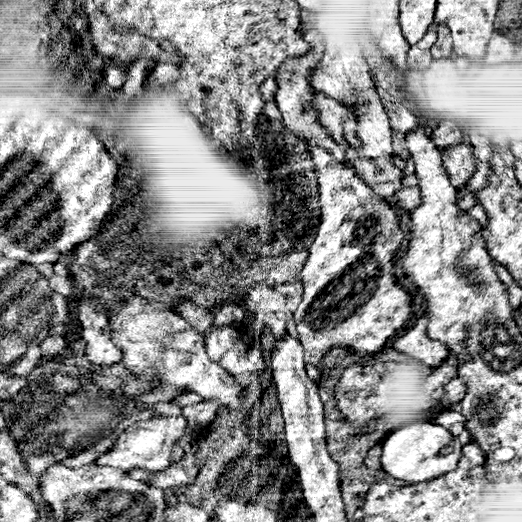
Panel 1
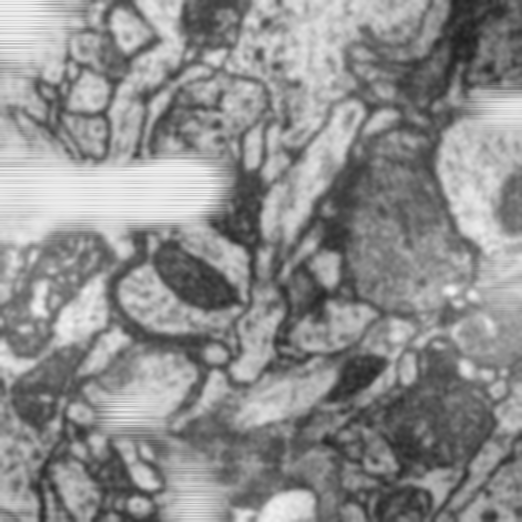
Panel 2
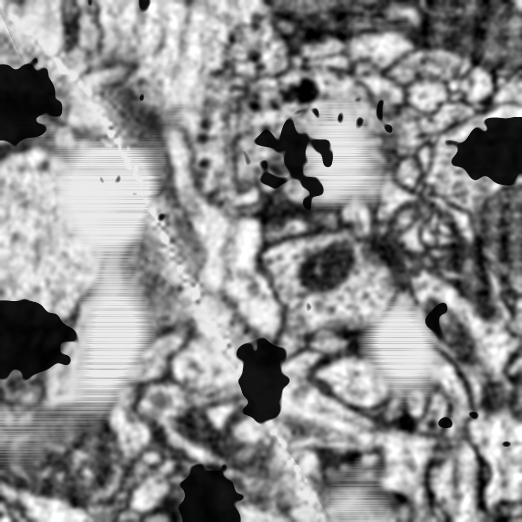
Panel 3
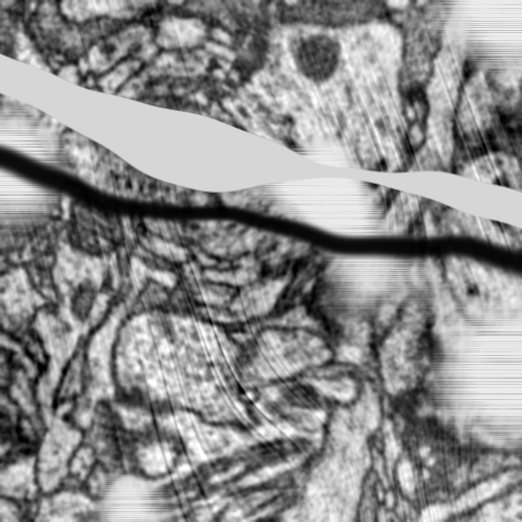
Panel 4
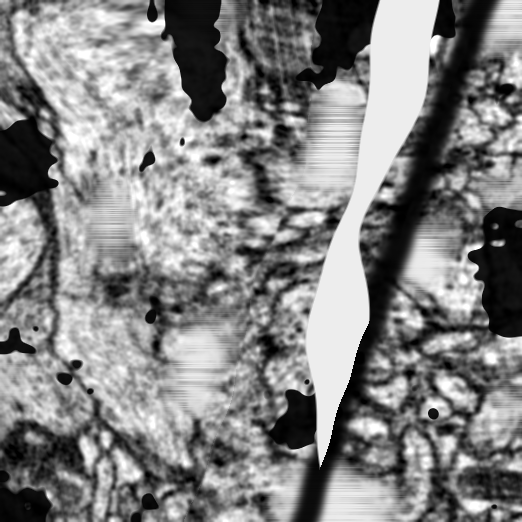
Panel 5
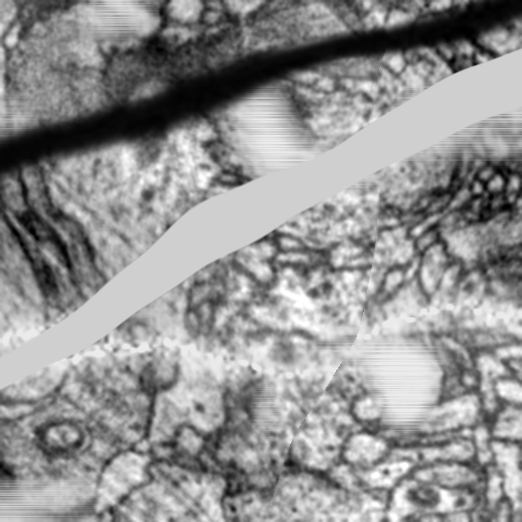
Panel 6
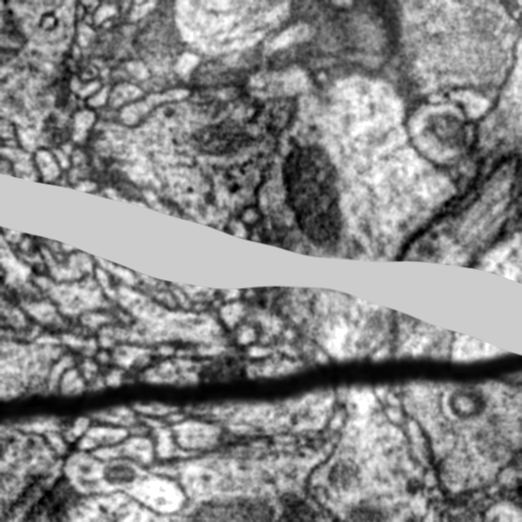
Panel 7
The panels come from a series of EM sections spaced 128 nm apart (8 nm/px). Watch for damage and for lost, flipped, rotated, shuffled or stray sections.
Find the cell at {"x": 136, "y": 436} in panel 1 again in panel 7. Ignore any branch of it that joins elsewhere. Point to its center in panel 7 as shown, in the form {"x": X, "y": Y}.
{"x": 153, "y": 325}

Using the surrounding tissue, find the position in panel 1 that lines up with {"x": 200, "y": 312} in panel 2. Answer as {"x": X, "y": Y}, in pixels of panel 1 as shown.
{"x": 334, "y": 336}

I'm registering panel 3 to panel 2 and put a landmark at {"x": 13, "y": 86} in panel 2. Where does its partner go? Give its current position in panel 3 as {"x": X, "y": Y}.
{"x": 510, "y": 93}

